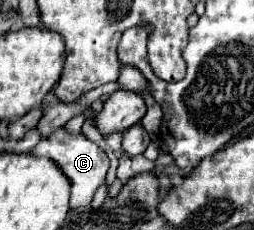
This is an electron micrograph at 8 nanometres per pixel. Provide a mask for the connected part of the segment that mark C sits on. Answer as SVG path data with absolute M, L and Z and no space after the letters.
M63 127L57 129L55 133L51 133L51 137L41 139L29 153L33 157L53 159L55 165L63 171L63 175L71 181L71 209L87 207L91 203L91 197L95 195L97 187L105 181L105 175L109 169L107 155L95 143L91 143L83 133L73 135L73 133L67 133Z

